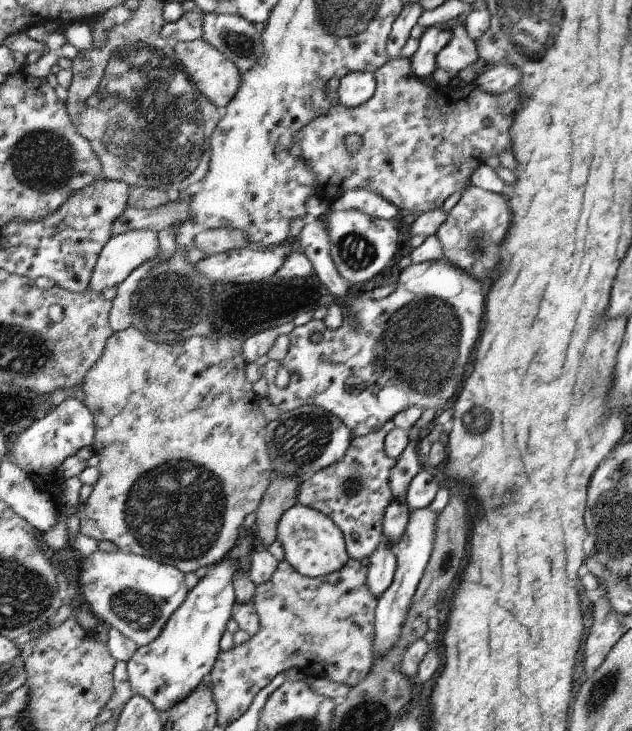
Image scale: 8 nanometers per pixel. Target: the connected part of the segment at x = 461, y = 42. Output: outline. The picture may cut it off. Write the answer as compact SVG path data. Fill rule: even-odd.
M456 24L451 30L452 38L436 56L437 68L444 68L450 74L463 75L469 66L480 61L476 40L466 32L465 25Z

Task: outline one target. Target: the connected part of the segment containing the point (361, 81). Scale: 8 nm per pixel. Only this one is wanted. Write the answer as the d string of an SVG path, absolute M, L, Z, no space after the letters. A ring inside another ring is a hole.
M350 72L340 78L340 84L333 99L346 108L357 108L368 102L376 88L375 75L371 72Z

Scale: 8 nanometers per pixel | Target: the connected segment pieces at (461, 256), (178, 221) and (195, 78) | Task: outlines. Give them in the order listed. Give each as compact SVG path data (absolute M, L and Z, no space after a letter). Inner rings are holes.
M471 185L458 203L450 210L446 222L436 235L446 256L454 266L462 268L470 276L484 280L500 264L500 244L512 224L512 210L503 193L488 192Z
M193 190L180 192L175 201L169 201L152 210L126 208L118 220L114 220L114 235L124 233L128 230L150 229L154 231L172 230L178 234L178 228L182 224L192 223L190 218L190 200Z
M193 40L188 42L179 42L174 45L176 56L182 62L184 70L195 87L218 108L225 108L232 98L236 96L238 88L240 88L240 74L234 60L230 60L226 54L222 54L220 50L214 48L208 41Z

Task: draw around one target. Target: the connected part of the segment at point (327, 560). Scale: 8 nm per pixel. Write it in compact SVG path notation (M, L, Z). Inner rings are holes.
M300 503L292 506L280 518L276 532L285 552L285 560L304 576L318 578L341 569L348 562L342 531L329 516L315 508Z

